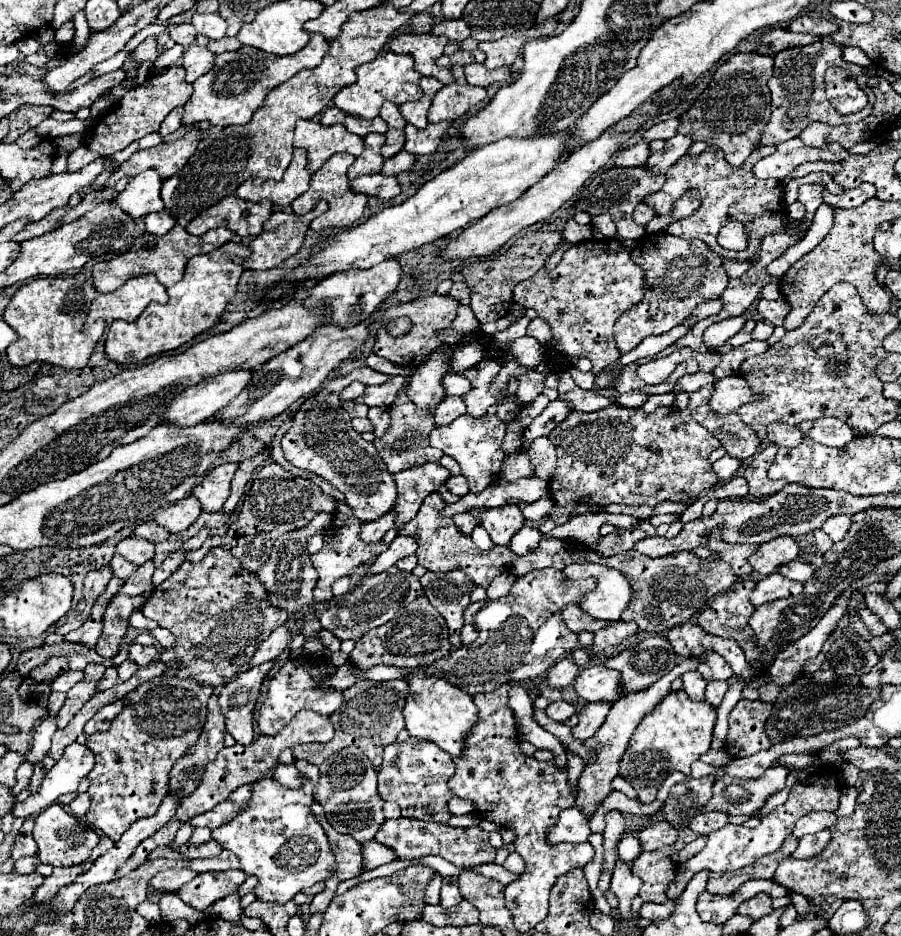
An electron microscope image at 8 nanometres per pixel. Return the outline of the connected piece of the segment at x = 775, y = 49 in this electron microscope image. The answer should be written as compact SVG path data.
M774 28L762 36L758 52L772 56L772 54L778 54L786 48L796 48L796 46L804 46L804 44L812 44L812 42L820 42L820 40L822 40L822 36L818 38L812 34L794 34L784 28Z

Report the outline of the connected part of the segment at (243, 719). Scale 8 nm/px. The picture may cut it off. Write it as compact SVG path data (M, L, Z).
M274 662L260 664L242 674L236 674L220 692L220 708L226 718L226 730L238 744L250 744L254 740L252 712L260 694L260 684L270 672Z

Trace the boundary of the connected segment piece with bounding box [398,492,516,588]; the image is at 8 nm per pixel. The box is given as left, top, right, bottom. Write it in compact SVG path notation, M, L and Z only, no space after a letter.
M432 492L428 498L424 498L416 518L408 524L404 524L404 528L400 528L398 532L404 536L414 536L418 540L418 564L422 564L424 568L428 568L430 572L452 572L452 570L462 570L466 572L466 576L482 586L488 588L492 578L502 574L502 572L510 572L512 562L516 560L516 554L508 548L508 546L494 546L492 550L480 550L470 536L460 534L460 530L456 530L456 524L450 518L440 518L438 512L444 508L444 500L440 498L438 492Z

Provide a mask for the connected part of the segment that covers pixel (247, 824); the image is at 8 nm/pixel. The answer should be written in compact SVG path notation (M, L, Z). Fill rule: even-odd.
M296 760L294 764L298 772L308 778L302 788L290 790L276 784L272 778L262 778L252 784L252 800L248 808L232 822L212 830L212 838L238 856L242 870L248 876L258 876L256 896L266 902L284 904L294 898L300 888L328 880L330 874L336 872L336 858L330 850L326 832L310 808L320 770L304 760Z

